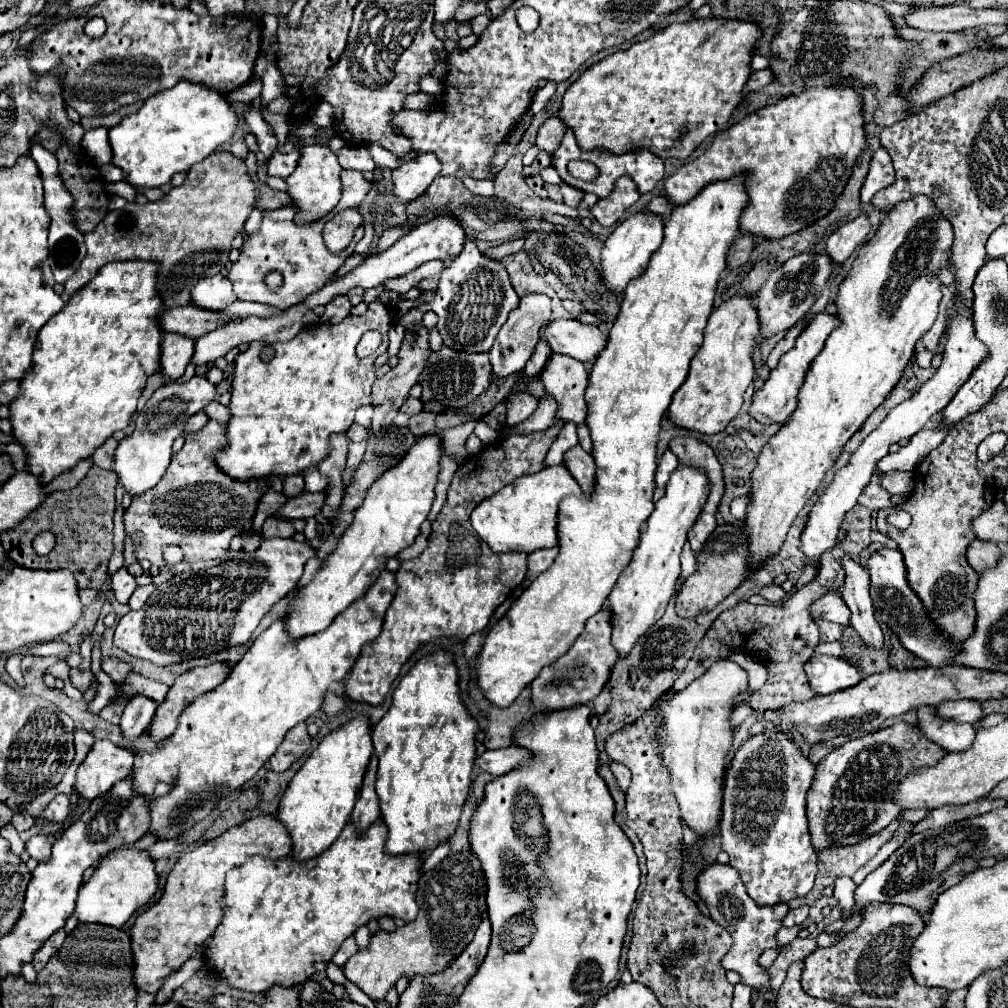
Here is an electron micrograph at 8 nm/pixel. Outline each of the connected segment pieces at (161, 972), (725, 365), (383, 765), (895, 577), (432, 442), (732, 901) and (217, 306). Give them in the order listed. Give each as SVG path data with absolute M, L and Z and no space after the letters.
M261 814L249 818L221 836L199 844L195 850L183 854L175 868L167 876L163 896L157 904L147 908L137 916L131 928L131 948L135 958L135 984L139 990L157 992L165 980L177 972L215 932L219 920L223 918L223 888L225 874L243 864L253 854L273 854L273 860L285 858L293 852L293 840L283 822L273 814Z
M731 296L717 306L705 328L705 340L699 352L691 360L691 370L673 394L669 406L669 418L689 430L703 434L717 434L739 414L743 406L743 394L755 378L753 350L759 346L759 316L753 304L753 296Z
M437 648L431 656L417 660L409 674L397 684L389 712L373 726L373 746L379 758L375 790L381 800L381 818L389 828L389 838L385 844L389 854L407 854L419 850L429 852L437 844L451 838L471 784L473 760L477 756L477 728L477 720L471 716L461 698L455 656L449 650Z
M881 548L869 558L869 574L871 574L871 598L873 606L879 612L879 618L891 628L895 636L899 636L901 644L925 660L929 666L943 668L955 664L955 656L961 652L961 640L951 640L943 630L937 628L937 624L927 616L927 610L923 608L923 602L915 592L911 592L911 586L907 584L907 568L903 564L903 556L895 548Z
M437 432L421 436L395 468L389 468L379 480L375 480L375 484L367 490L363 504L355 510L355 520L341 536L337 550L327 556L317 576L299 590L299 596L287 612L287 632L291 638L325 630L339 612L367 592L377 574L385 568L387 558L397 556L413 544L435 500L441 456L441 436Z
M713 862L711 866L707 866L707 870L697 876L697 894L709 906L711 918L719 926L723 926L731 934L731 938L733 938L733 946L727 952L727 956L723 958L723 968L725 970L735 970L741 976L741 982L743 984L747 984L747 986L763 992L765 998L769 998L771 1002L775 1002L777 1000L777 994L771 988L769 970L759 964L759 956L767 948L775 948L779 952L785 950L785 948L789 948L789 944L779 944L777 942L777 932L781 928L783 918L789 912L789 906L787 904L757 906L751 900L751 896L745 892L745 886L741 882L739 872L733 866L717 864L717 862Z
M223 274L207 276L199 280L195 288L191 290L191 296L193 296L195 306L207 308L207 310L223 310L231 302L237 300L231 280L227 280L227 276Z

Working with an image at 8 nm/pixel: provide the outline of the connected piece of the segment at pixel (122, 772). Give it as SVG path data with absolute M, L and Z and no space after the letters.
M97 740L77 768L75 790L87 800L105 794L117 780L133 772L133 758L131 750L119 748L111 740Z

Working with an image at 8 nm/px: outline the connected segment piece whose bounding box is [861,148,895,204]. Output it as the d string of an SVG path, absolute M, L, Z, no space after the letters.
M879 148L871 160L871 170L865 178L865 184L861 188L861 202L863 204L871 204L871 198L891 186L895 182L895 170L893 170L893 162L891 162L891 156L885 148Z

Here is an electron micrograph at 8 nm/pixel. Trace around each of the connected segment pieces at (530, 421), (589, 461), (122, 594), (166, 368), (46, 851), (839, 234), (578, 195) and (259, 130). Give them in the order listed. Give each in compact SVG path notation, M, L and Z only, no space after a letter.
M545 394L543 398L539 398L539 406L537 410L525 420L525 422L519 422L519 426L515 426L513 430L515 432L541 432L541 430L547 430L549 426L553 426L555 422L555 412L559 410L559 404L555 398L551 398L549 394Z
M575 446L565 454L563 464L569 468L573 478L579 482L585 496L591 498L593 492L595 492L595 462L593 462L593 456L583 452L583 448Z
M121 568L121 570L117 570L117 572L111 576L111 590L115 592L115 598L117 598L119 602L127 602L135 588L137 588L135 576L131 576L131 574L127 572L127 568Z
M163 334L163 352L161 352L161 368L169 378L179 378L185 372L185 366L191 362L193 344L189 336L167 336Z
M33 836L33 838L29 838L29 842L25 844L25 850L27 850L29 856L35 858L37 862L49 860L49 856L51 856L51 844L47 842L45 836Z
M859 214L855 220L849 220L847 224L837 228L829 236L825 252L831 256L831 260L835 264L843 264L851 256L851 252L865 240L869 230L871 230L869 216L867 214Z
M563 182L559 188L561 188L561 194L563 194L563 202L565 202L567 206L575 208L575 206L581 202L581 198L583 198L583 192L579 192L579 190L571 188L571 186L569 186L569 184L565 184L565 182Z
M251 108L249 112L245 112L245 120L247 120L251 132L253 132L255 138L257 138L259 150L265 154L265 158L271 158L271 154L273 154L273 150L275 150L275 146L277 146L277 138L275 138L275 134L269 130L269 126L265 124L263 116Z

